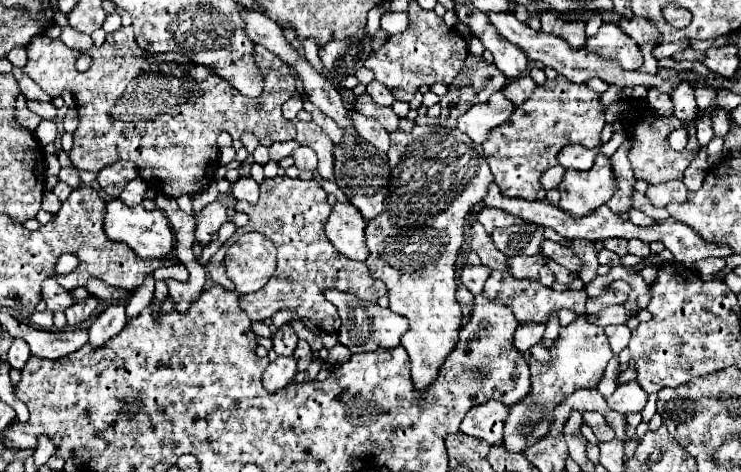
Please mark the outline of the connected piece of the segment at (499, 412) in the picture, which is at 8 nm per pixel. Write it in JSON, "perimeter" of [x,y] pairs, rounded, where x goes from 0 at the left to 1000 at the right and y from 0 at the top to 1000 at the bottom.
{"perimeter":[[[657,850],[649,862],[638,862],[633,879],[622,892],[622,913],[628,922],[655,930],[663,943],[676,934],[676,913],[682,896],[682,879],[687,875],[687,862],[682,862],[676,850]]]}

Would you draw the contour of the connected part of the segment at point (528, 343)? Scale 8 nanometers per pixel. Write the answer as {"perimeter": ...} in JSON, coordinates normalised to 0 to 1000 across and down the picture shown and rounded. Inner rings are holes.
{"perimeter":[[[709,684],[703,693],[698,693],[695,701],[695,735],[700,748],[714,744],[717,735],[722,735],[735,706],[735,689],[730,684]]]}

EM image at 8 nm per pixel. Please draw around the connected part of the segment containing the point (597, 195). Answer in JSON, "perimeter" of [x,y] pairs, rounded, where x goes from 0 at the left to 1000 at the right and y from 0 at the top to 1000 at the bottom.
{"perimeter":[[[819,333],[803,337],[795,362],[765,358],[754,388],[754,439],[768,456],[795,456],[827,413],[827,362]]]}

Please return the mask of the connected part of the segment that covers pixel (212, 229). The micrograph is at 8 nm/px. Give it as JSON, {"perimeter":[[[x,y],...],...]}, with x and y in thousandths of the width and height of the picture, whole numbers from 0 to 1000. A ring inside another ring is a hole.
{"perimeter":[[[296,426],[282,430],[277,443],[263,451],[263,511],[271,523],[279,523],[304,468],[306,468],[304,434],[298,434]]]}

